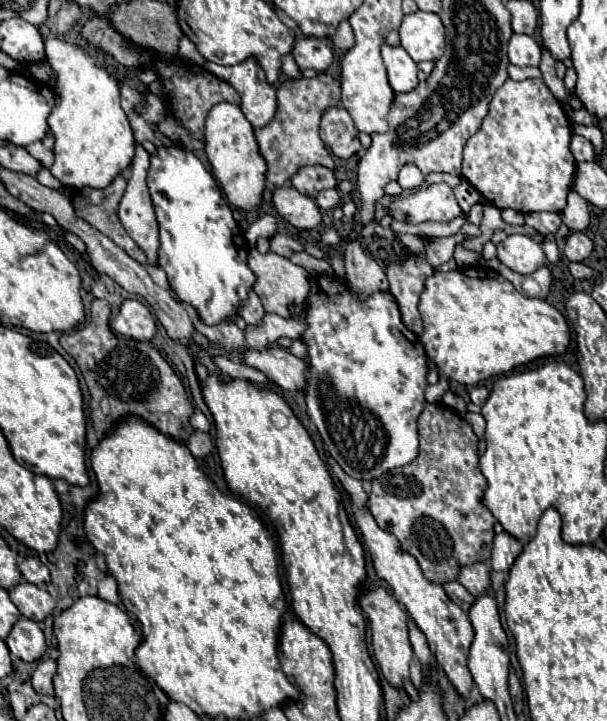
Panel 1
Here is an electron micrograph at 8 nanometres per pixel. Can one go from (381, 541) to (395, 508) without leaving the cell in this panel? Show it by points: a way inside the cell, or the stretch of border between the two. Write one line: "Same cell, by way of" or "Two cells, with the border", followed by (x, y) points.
Two cells, with the border (368, 492), (367, 507), (379, 528), (395, 536), (399, 541), (401, 550), (417, 559), (423, 571), (423, 576), (429, 582), (443, 585)

